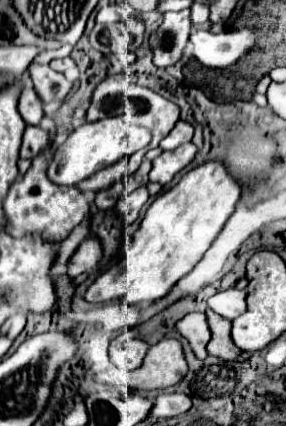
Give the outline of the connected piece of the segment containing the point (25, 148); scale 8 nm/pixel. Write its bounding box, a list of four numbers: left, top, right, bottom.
[21,126,49,158]

